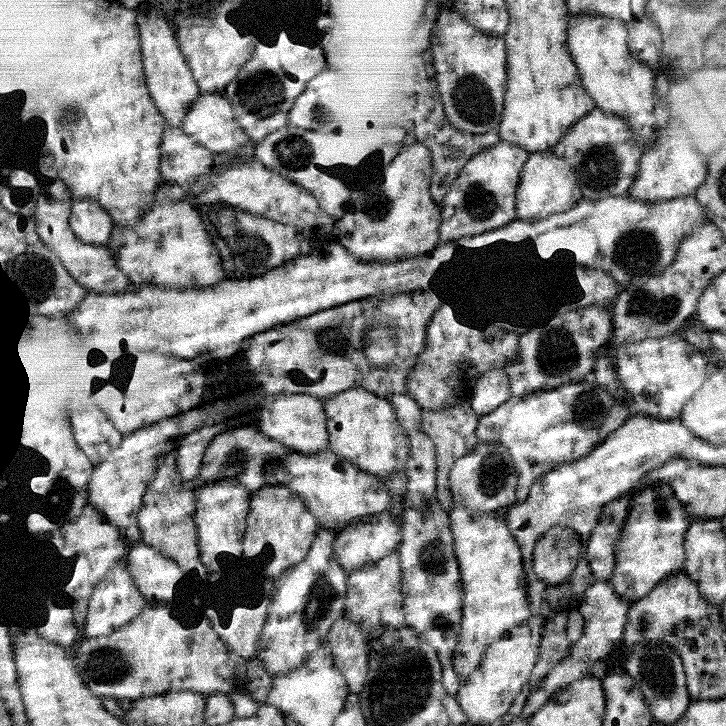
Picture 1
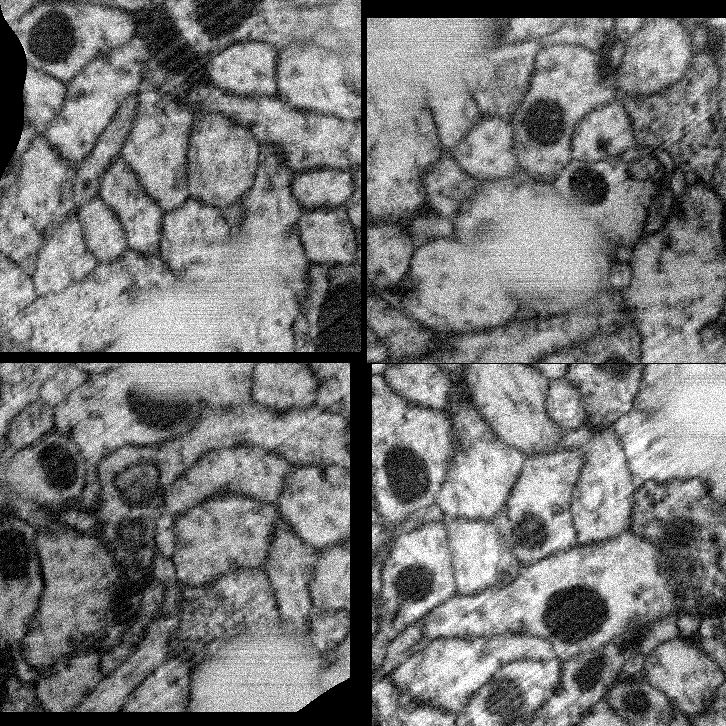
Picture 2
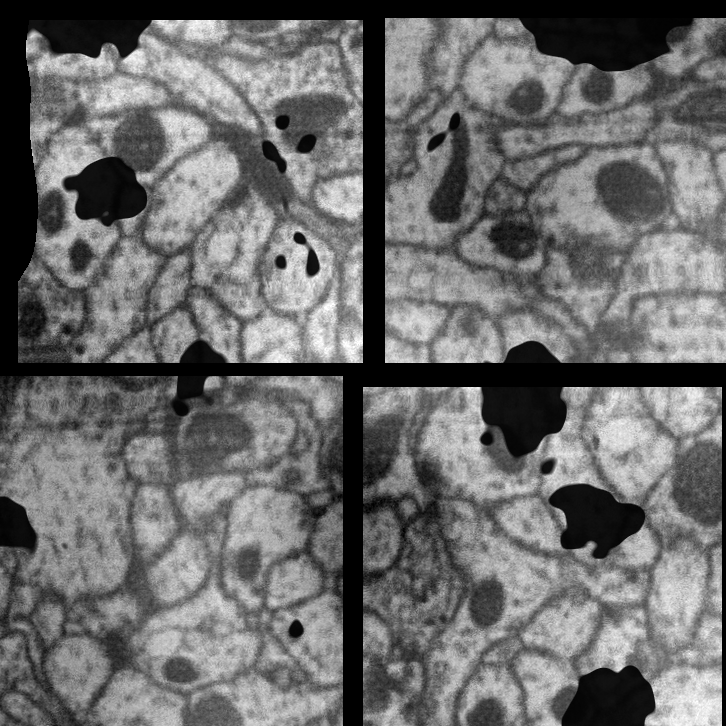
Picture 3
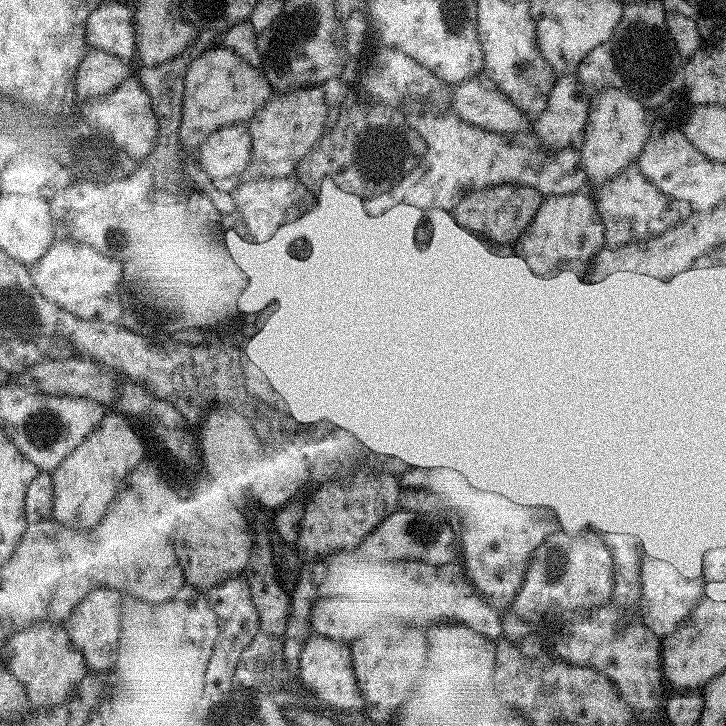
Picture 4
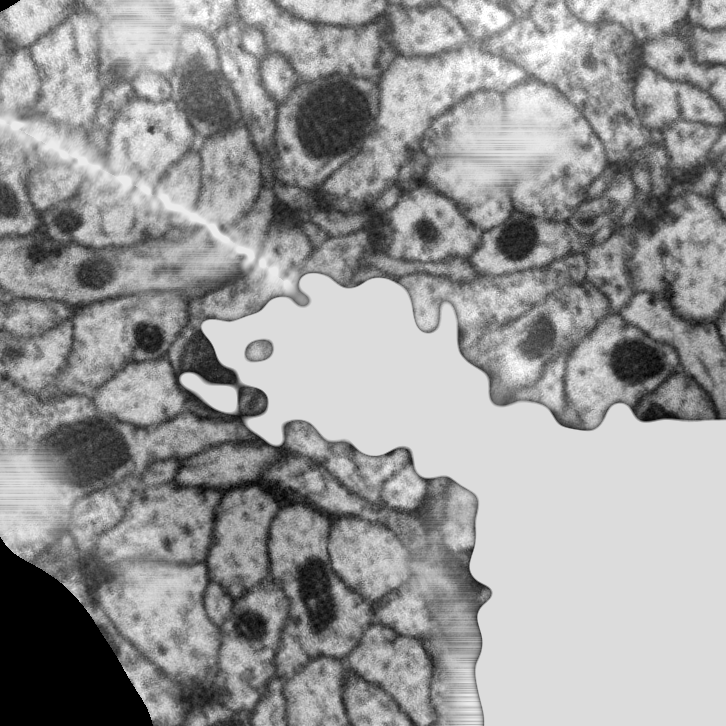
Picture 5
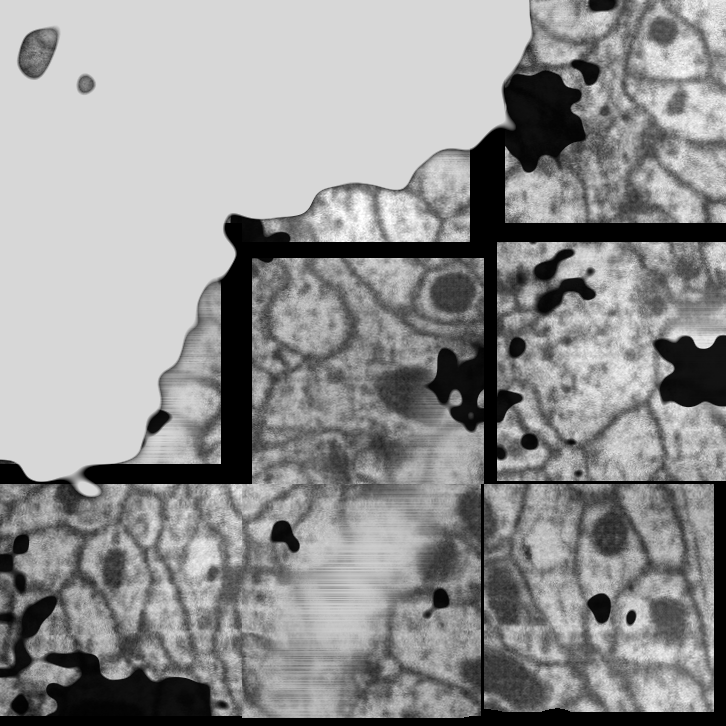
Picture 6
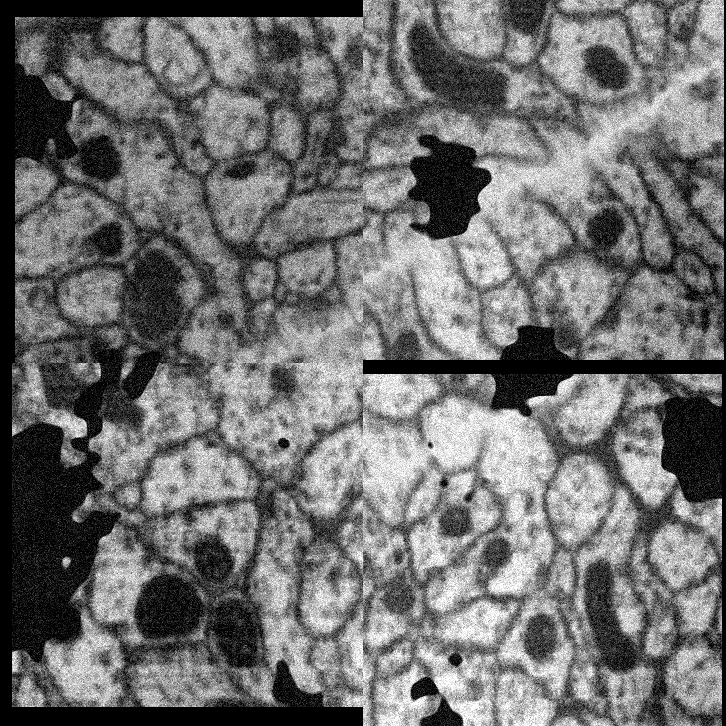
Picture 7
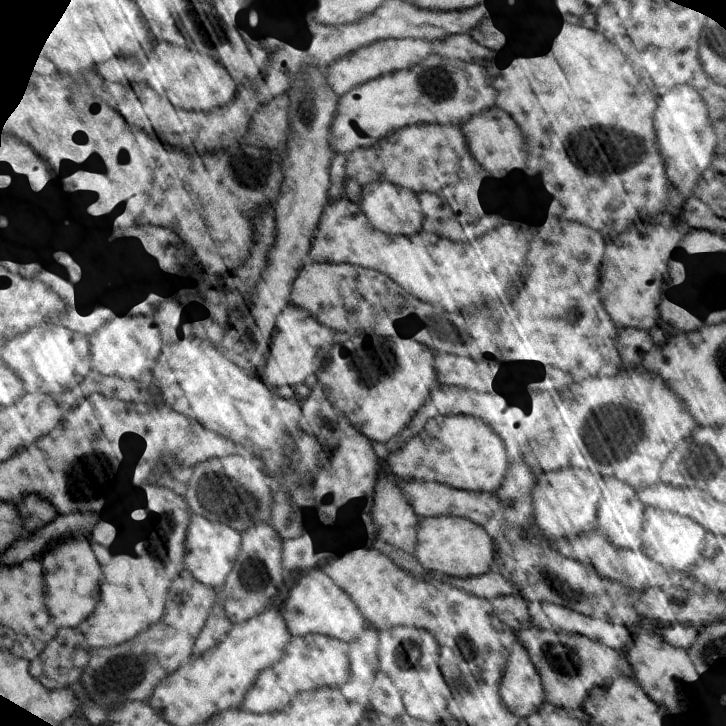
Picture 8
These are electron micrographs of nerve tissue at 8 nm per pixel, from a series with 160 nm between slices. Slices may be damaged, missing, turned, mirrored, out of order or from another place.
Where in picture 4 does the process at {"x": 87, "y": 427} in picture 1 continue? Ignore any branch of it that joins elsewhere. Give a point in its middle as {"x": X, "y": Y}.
{"x": 39, "y": 500}

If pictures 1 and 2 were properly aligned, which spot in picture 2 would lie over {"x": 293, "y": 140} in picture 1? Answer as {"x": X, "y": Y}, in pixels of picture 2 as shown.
{"x": 580, "y": 179}

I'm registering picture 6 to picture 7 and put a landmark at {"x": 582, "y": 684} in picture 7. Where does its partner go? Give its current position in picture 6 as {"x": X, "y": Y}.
{"x": 158, "y": 613}

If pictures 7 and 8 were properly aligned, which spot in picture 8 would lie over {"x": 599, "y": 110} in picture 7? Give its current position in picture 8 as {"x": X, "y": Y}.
{"x": 329, "y": 20}

